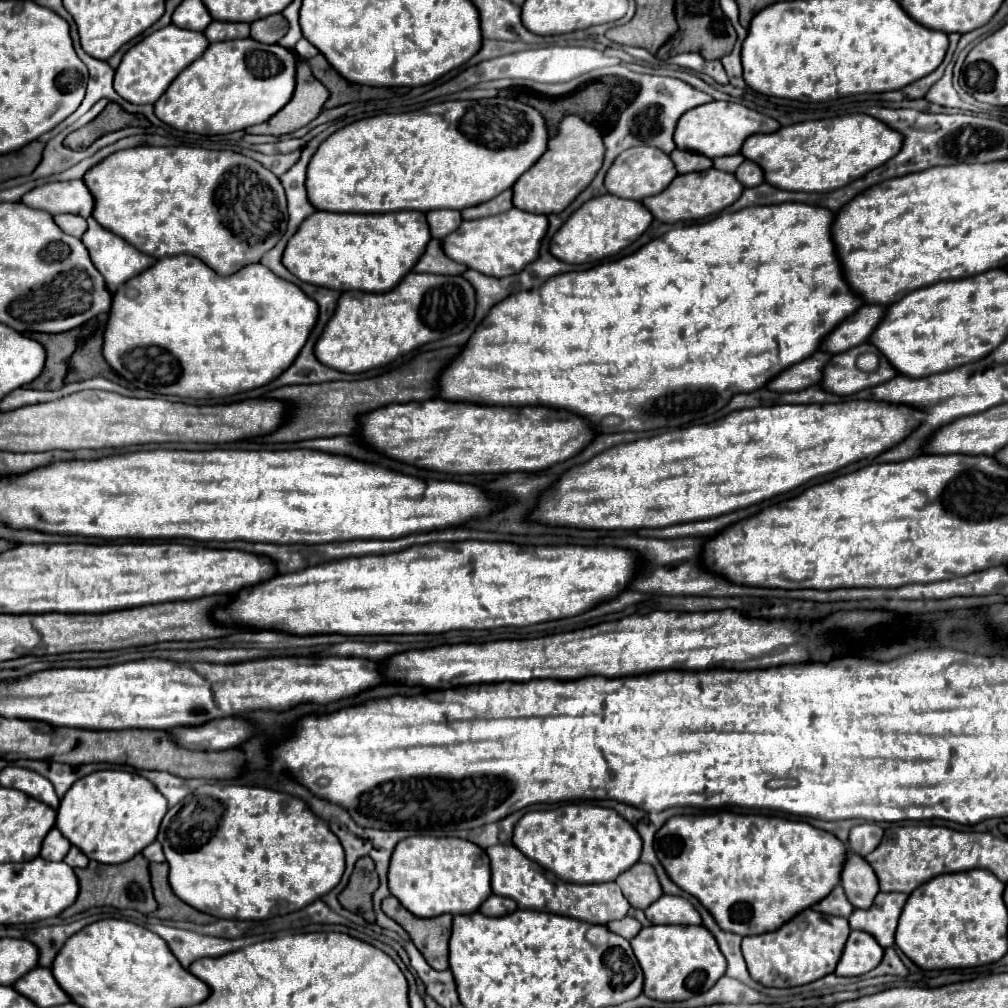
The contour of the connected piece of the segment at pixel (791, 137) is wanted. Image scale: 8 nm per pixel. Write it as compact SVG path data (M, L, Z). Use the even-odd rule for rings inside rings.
M844 114L784 126L772 134L754 134L746 138L742 156L754 160L764 170L766 182L776 188L794 192L828 192L886 164L886 160L900 152L902 142L904 136L900 132L868 114Z

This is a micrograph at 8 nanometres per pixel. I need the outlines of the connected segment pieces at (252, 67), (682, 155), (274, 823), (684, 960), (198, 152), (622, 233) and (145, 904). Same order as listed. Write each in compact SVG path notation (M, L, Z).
M252 38L212 42L206 52L170 84L166 96L154 104L156 116L182 132L204 136L230 134L262 124L294 94L298 58L280 44L262 44Z
M674 150L670 154L672 162L676 164L676 170L678 174L688 174L688 172L704 172L704 170L710 170L712 168L712 160L702 156L702 154L696 154L696 152L686 152L686 150Z
M220 784L200 786L190 796L186 796L186 800L178 802L176 806L172 806L166 812L162 826L160 826L158 842L162 844L164 854L166 854L166 862L170 866L170 886L172 886L174 894L200 912L214 914L218 918L228 918L228 920L266 920L266 918L296 912L296 910L308 906L310 902L322 898L326 892L330 892L344 874L344 848L342 848L340 840L330 832L330 828L326 828L326 822L322 818L314 816L310 812L310 808L300 798L294 798L294 796L288 796L282 792L274 792L268 788L220 786Z
M648 926L632 940L634 954L644 972L644 994L654 1000L686 1000L692 994L710 990L720 976L726 972L726 958L722 956L718 942L704 926Z
M138 146L138 148L128 148L128 150L120 150L110 154L106 160L102 160L100 164L96 164L94 168L90 168L86 172L86 176L82 178L86 182L86 186L90 188L94 200L96 200L96 208L92 212L92 216L110 232L118 234L120 238L124 238L126 242L130 242L134 248L138 248L144 254L150 254L154 258L168 258L168 256L178 256L178 254L190 254L200 258L204 264L208 264L214 272L218 272L220 276L230 276L234 272L238 272L240 268L248 266L248 264L256 264L260 262L260 258L278 244L278 240L284 236L286 232L286 224L288 224L288 208L286 208L286 192L282 182L270 172L266 170L260 162L242 156L238 152L232 150L208 150L208 148L194 148L194 146L166 146L166 148L158 148L158 146Z
M604 194L604 196L592 198L586 204L582 204L568 218L568 222L552 236L550 252L558 260L568 262L568 264L600 262L600 260L616 256L622 248L626 248L634 240L638 240L648 230L652 220L654 220L654 216L646 210L646 206L642 202L624 200L614 194Z
M136 854L132 860L124 862L124 864L116 864L116 866L108 866L108 864L98 864L98 862L90 862L86 868L76 868L76 876L80 880L80 894L78 900L64 910L60 916L62 918L70 918L78 912L84 912L88 908L94 906L114 906L114 908L132 908L138 910L142 914L150 914L158 908L154 894L152 894L152 886L150 886L150 872L148 872L150 862L142 856Z

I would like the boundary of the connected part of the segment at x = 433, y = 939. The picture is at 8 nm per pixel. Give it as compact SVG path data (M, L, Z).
M394 896L382 900L382 910L394 922L398 922L412 938L414 946L424 954L426 962L430 962L436 970L446 970L448 964L448 940L452 930L454 916L438 916L438 918L418 918L410 914Z

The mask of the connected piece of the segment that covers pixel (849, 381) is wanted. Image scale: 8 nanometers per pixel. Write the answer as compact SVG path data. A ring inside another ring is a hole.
M862 344L856 348L850 348L842 354L836 354L834 360L830 360L830 368L826 368L826 378L822 380L822 386L834 394L846 396L846 394L856 394L864 388L872 388L878 384L884 384L898 376L896 368L886 360L882 352L874 344ZM864 352L874 352L880 358L880 366L874 374L860 374L856 368L856 358Z

